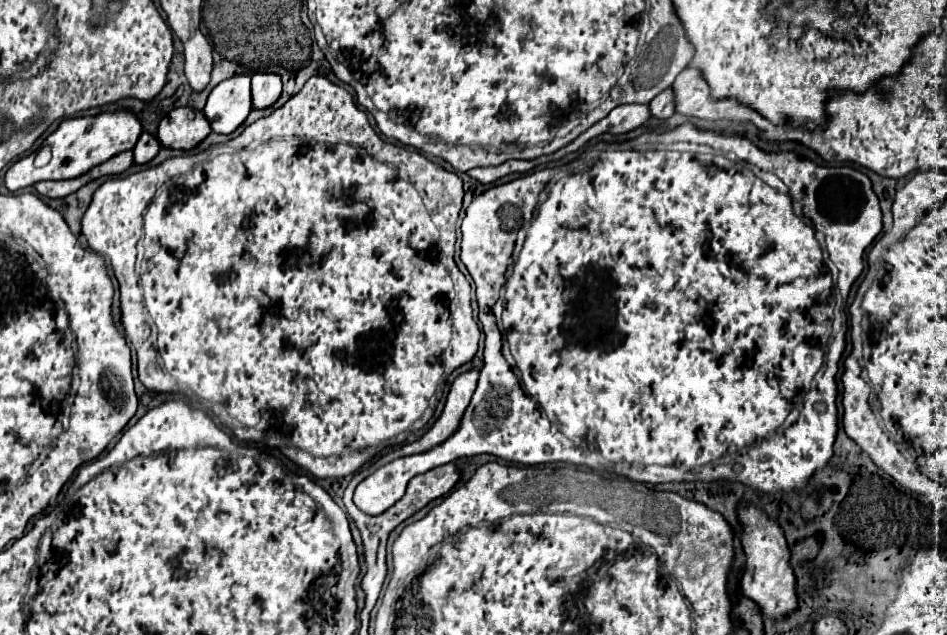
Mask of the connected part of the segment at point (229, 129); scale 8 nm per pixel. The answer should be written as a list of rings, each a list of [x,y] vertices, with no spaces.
[[[232,76],[220,82],[208,96],[204,116],[216,134],[232,134],[250,114],[250,78]]]

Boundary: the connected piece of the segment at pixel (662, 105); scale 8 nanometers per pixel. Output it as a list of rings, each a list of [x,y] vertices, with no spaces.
[[[664,90],[650,102],[650,116],[658,120],[668,120],[674,114],[674,96],[672,90]]]

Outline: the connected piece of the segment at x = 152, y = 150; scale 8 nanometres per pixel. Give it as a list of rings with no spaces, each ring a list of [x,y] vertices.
[[[142,132],[140,138],[138,138],[138,142],[136,142],[136,146],[134,146],[134,150],[132,150],[134,164],[140,164],[140,166],[148,164],[158,154],[158,150],[160,150],[158,140],[152,134]]]

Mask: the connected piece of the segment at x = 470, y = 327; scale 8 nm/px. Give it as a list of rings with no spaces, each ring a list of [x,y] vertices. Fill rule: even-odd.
[[[312,76],[304,84],[304,88],[296,96],[292,96],[282,108],[250,124],[238,138],[213,145],[197,154],[186,153],[180,158],[166,160],[156,168],[140,170],[126,178],[106,180],[94,192],[94,198],[82,218],[82,234],[86,236],[90,250],[106,256],[112,264],[114,276],[120,284],[122,324],[126,336],[136,350],[138,378],[146,388],[158,392],[182,390],[180,384],[186,386],[184,376],[188,374],[188,388],[194,398],[204,404],[218,404],[218,414],[230,414],[246,428],[260,430],[268,444],[278,446],[284,456],[288,456],[304,470],[312,472],[316,478],[342,478],[356,472],[364,462],[368,462],[378,452],[376,448],[382,442],[392,440],[398,444],[404,443],[409,436],[408,426],[418,420],[428,408],[428,400],[436,392],[442,372],[446,372],[446,368],[458,368],[464,362],[472,360],[478,350],[481,329],[472,318],[471,286],[452,258],[456,241],[454,228],[462,210],[462,196],[462,180],[454,172],[444,170],[442,166],[430,162],[418,152],[384,142],[370,128],[366,114],[354,106],[352,96],[344,88],[332,84],[324,76]]]

